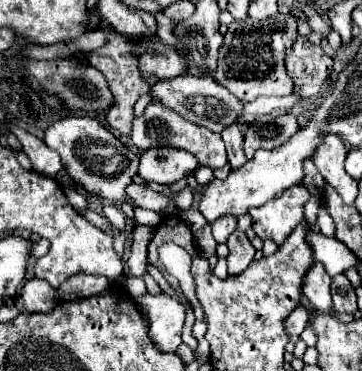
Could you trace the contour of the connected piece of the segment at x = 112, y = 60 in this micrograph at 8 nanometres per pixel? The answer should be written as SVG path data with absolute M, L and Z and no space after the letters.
M110 37L110 41L92 51L90 53L90 65L94 65L98 71L104 73L110 91L114 93L114 99L118 101L118 105L114 109L110 109L110 113L106 113L106 121L108 125L112 125L114 129L118 129L122 135L130 135L132 133L132 119L134 119L134 103L142 93L148 93L150 85L146 81L142 81L140 71L138 71L138 59L130 53L132 51L132 41L130 39L122 39L122 37Z

